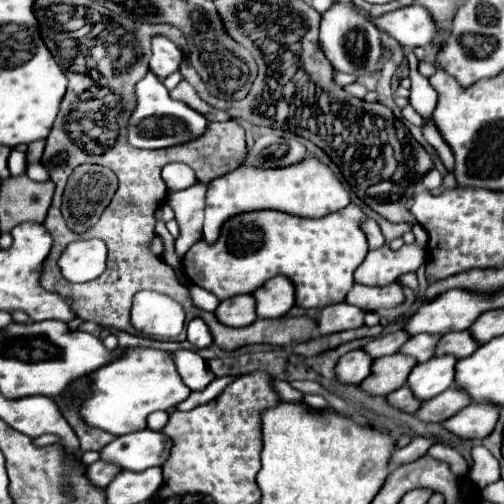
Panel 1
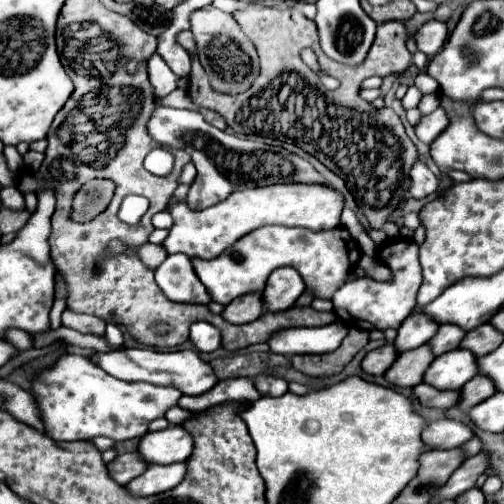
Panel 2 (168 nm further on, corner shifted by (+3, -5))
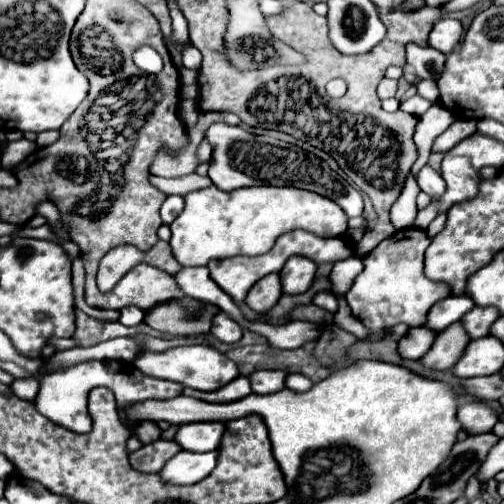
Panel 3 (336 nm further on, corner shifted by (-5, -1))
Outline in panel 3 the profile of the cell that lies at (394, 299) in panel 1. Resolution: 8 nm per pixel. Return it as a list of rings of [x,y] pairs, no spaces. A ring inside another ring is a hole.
[[[410,227],[384,239],[378,247],[364,255],[364,269],[346,293],[352,313],[370,331],[370,337],[364,341],[384,339],[384,331],[396,323],[406,323],[408,327],[424,325],[430,307],[450,295],[450,287],[446,283],[430,281],[424,275],[424,251],[428,245],[430,237],[426,231]]]

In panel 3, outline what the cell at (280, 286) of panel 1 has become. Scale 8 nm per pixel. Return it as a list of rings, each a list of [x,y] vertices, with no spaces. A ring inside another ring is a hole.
[[[294,255],[286,261],[282,269],[282,291],[290,295],[298,295],[308,291],[316,275],[316,263],[302,255]]]

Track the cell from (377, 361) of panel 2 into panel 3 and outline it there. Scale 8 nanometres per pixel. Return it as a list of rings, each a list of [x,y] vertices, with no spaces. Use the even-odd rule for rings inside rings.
[[[424,325],[410,329],[400,339],[400,355],[406,359],[422,359],[430,351],[436,335],[438,335],[436,331],[424,327]]]

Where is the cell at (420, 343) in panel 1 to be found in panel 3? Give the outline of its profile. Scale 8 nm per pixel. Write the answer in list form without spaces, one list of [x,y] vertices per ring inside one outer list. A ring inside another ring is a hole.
[[[474,307],[472,311],[468,311],[468,315],[464,315],[462,323],[472,339],[480,339],[490,333],[490,327],[498,317],[500,311],[496,307]]]

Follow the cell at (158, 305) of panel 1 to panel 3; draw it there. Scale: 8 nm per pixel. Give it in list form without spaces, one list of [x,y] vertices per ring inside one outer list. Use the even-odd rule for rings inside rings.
[[[124,307],[122,311],[120,311],[122,315],[120,315],[120,323],[124,323],[124,325],[138,325],[138,323],[142,323],[144,321],[144,309],[140,309],[140,307]]]

